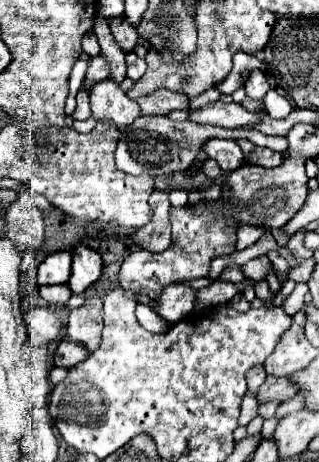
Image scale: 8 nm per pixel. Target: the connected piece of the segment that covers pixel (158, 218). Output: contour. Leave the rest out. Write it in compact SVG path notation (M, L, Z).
M153 190L153 194L149 196L149 206L153 210L153 218L143 228L137 228L133 240L139 248L147 248L151 252L163 252L171 244L169 194L163 190Z

